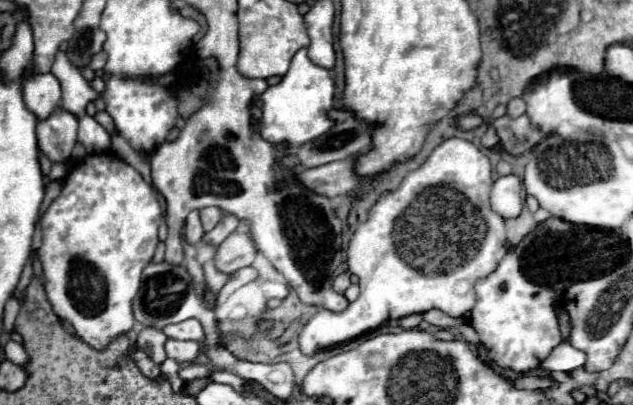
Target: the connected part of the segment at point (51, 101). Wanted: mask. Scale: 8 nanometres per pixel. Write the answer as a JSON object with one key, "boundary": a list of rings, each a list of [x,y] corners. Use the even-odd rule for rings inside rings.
{"boundary":[[[51,72],[35,74],[23,84],[23,98],[39,120],[47,118],[61,104],[61,84]]]}

